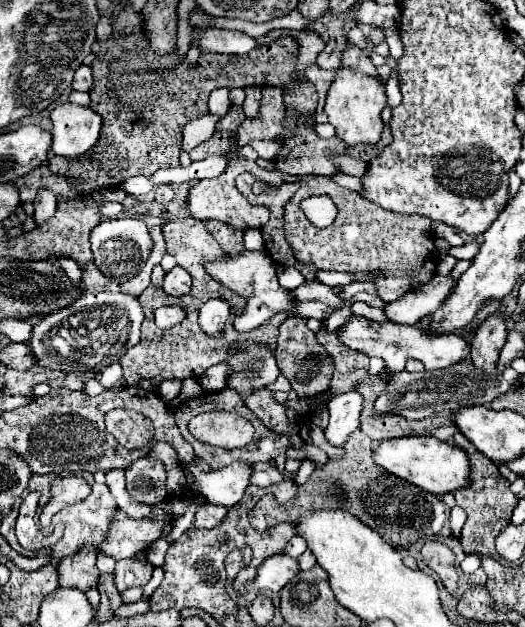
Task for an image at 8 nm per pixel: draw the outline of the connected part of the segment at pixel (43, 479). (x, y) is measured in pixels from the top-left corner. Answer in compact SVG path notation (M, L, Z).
M33 474L31 482L29 482L29 492L31 490L43 490L43 496L47 496L49 494L49 482L51 482L51 478L53 476L37 476L37 474Z

